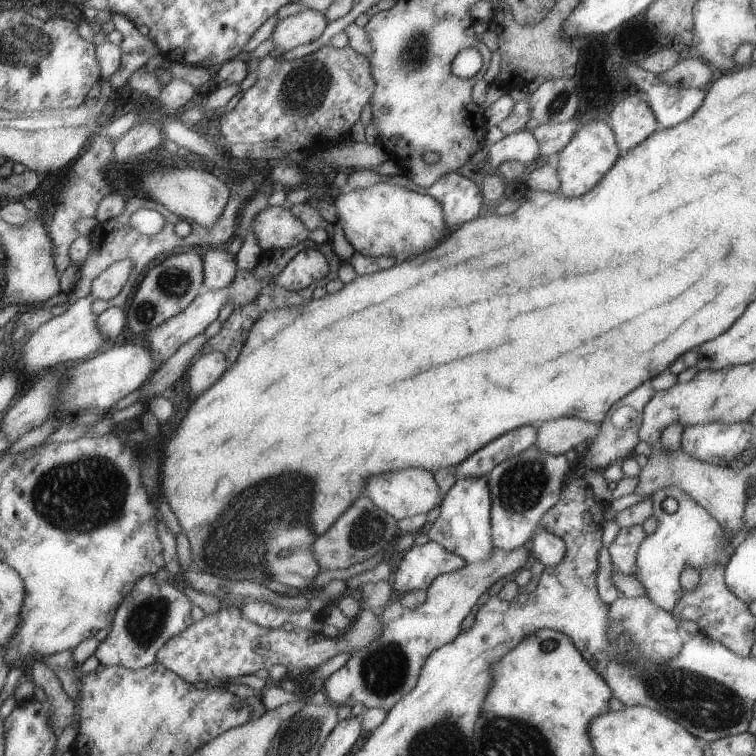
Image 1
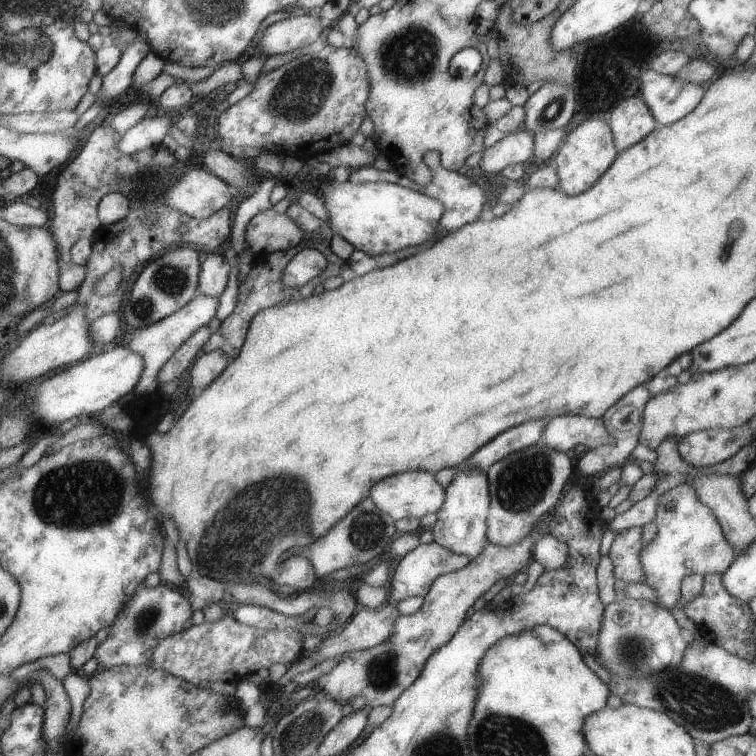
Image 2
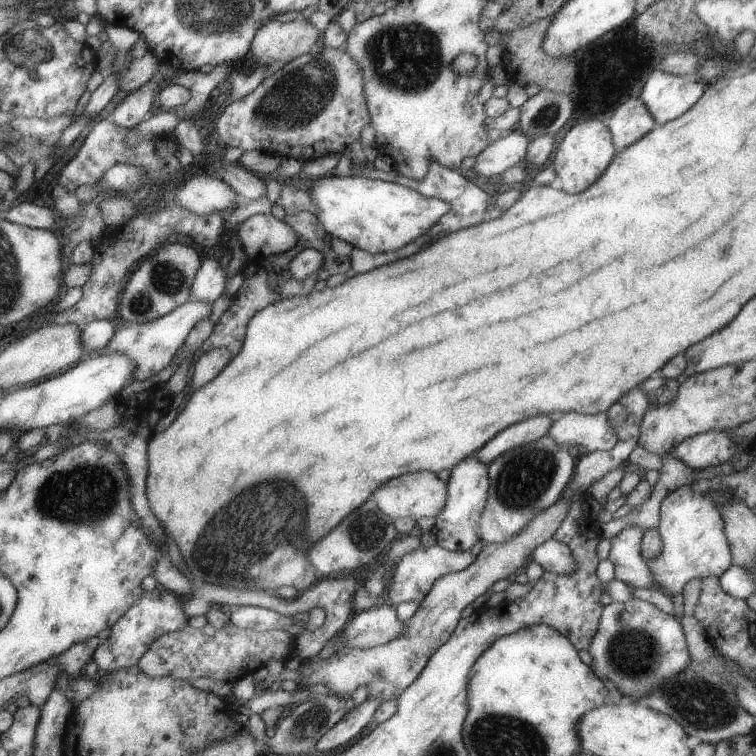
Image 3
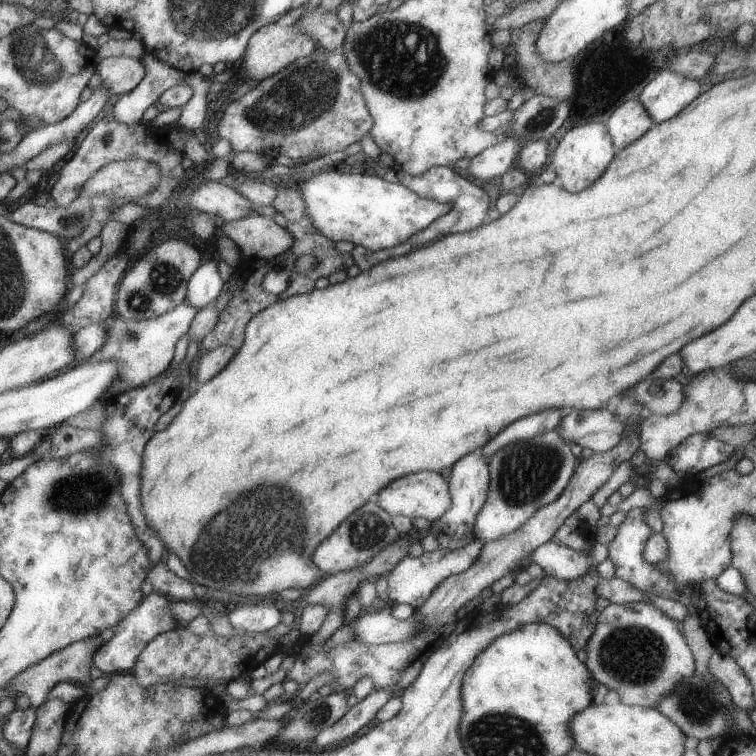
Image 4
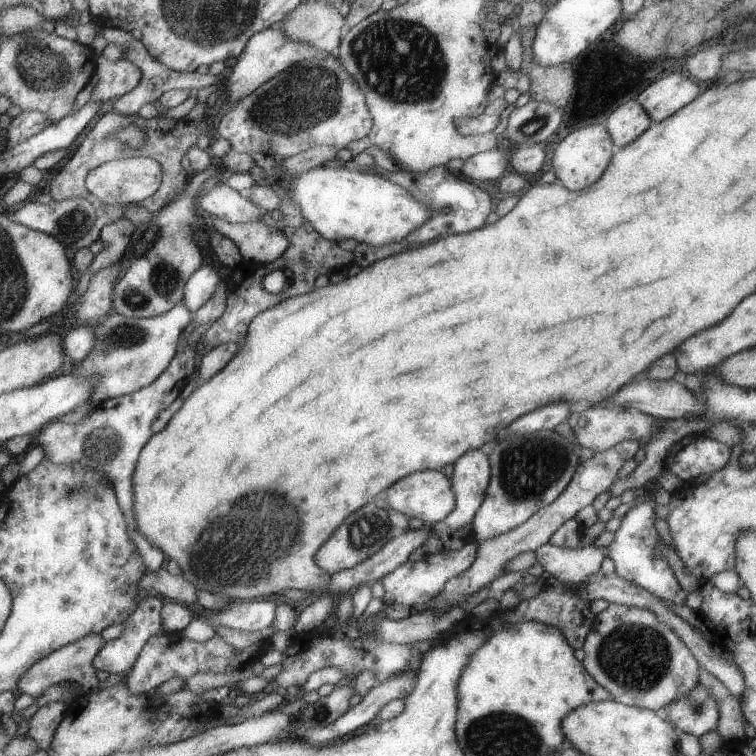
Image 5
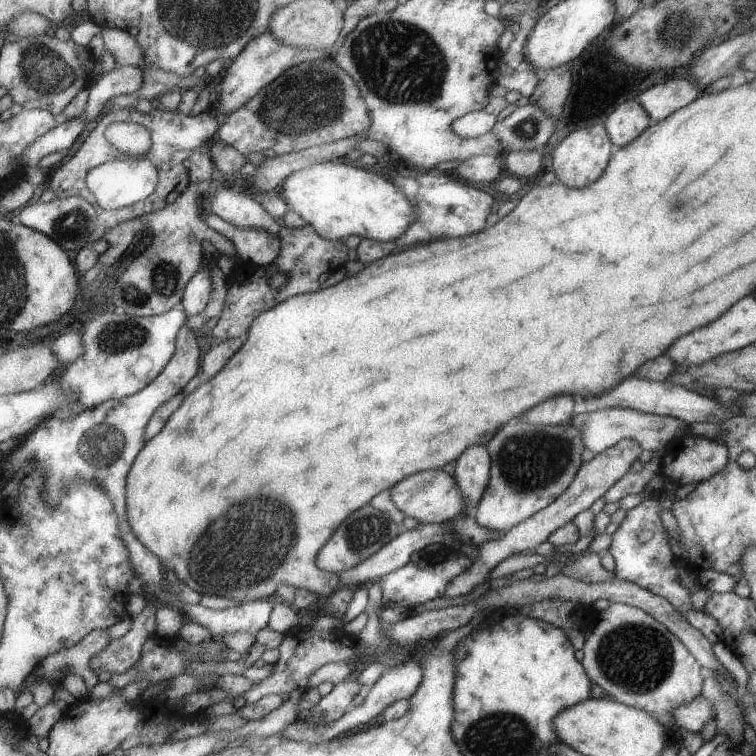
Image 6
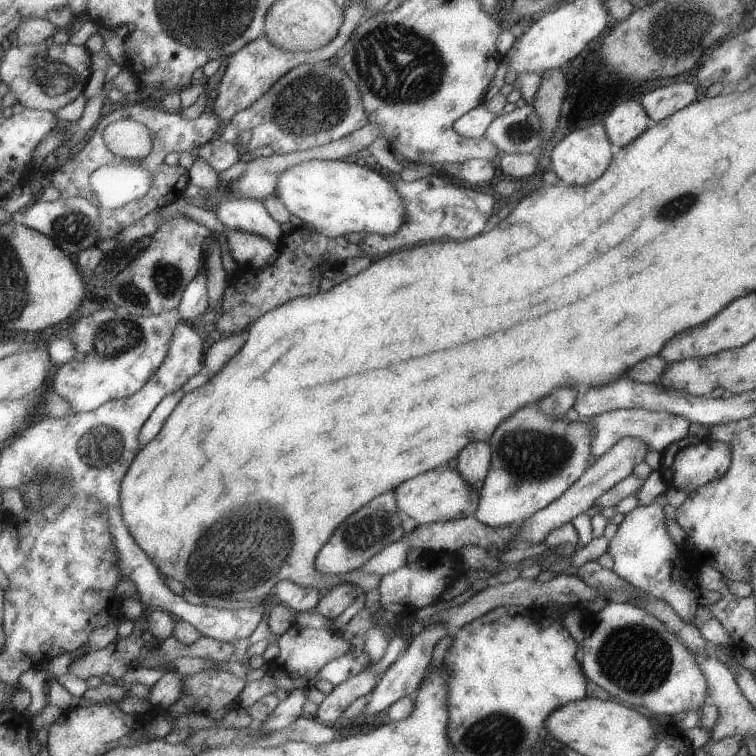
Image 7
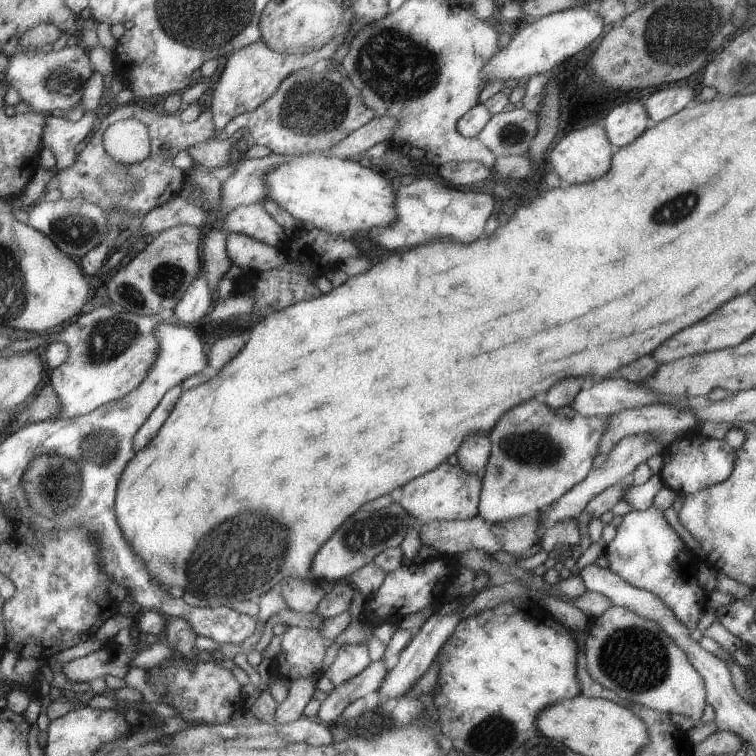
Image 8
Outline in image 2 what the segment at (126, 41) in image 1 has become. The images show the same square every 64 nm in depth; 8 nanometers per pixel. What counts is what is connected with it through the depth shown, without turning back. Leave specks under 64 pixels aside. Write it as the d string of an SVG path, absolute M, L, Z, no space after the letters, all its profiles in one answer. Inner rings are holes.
M139 38L119 51L117 64L102 76L102 83L94 94L102 104L107 104L123 92L129 84L132 72L138 62L149 52L148 44Z

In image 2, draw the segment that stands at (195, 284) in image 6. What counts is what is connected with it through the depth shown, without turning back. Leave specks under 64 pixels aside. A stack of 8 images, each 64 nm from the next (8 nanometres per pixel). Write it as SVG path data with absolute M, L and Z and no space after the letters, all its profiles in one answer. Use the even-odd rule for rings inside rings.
M207 254L205 260L200 264L200 271L197 279L197 290L199 295L217 298L227 282L229 263L225 263L223 255Z

